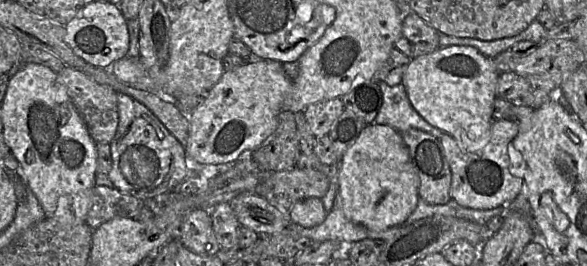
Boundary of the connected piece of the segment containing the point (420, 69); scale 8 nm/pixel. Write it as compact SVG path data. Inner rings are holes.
M453 45L453 46L439 47L432 53L411 59L404 73L402 84L405 87L411 106L426 122L428 122L431 126L439 129L443 133L452 136L454 138L454 141L457 142L459 148L462 151L475 152L482 149L488 143L489 138L491 137L491 133L495 134L495 124L498 121L503 121L503 120L493 120L492 116L493 103L494 100L497 98L496 87L499 74L500 73L496 70L492 60L484 56L477 49L470 46Z

